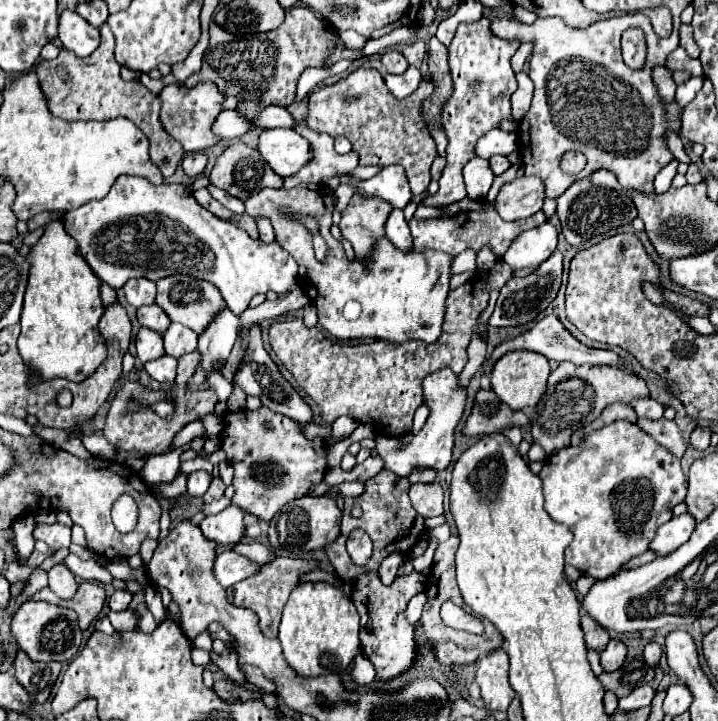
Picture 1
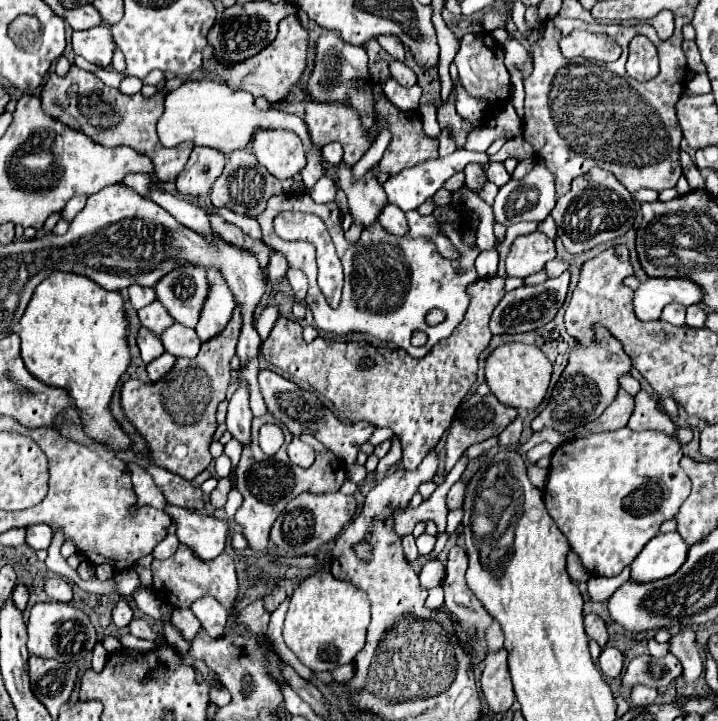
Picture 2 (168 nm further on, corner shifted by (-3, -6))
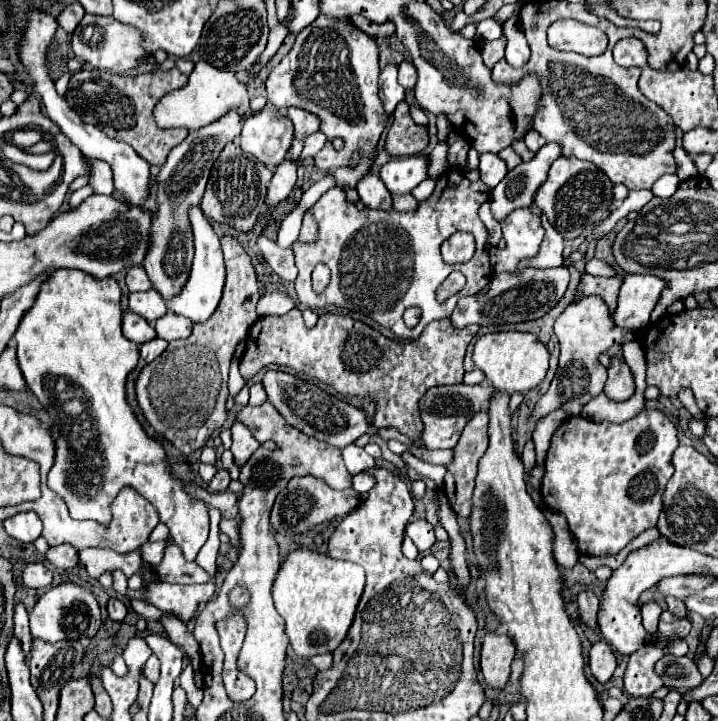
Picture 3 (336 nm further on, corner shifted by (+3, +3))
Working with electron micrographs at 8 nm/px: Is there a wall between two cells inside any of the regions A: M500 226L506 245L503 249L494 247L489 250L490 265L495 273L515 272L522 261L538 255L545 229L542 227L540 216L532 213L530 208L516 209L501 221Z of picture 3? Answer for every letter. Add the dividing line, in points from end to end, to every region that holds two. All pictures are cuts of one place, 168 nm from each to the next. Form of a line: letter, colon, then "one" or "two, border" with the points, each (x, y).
A: one

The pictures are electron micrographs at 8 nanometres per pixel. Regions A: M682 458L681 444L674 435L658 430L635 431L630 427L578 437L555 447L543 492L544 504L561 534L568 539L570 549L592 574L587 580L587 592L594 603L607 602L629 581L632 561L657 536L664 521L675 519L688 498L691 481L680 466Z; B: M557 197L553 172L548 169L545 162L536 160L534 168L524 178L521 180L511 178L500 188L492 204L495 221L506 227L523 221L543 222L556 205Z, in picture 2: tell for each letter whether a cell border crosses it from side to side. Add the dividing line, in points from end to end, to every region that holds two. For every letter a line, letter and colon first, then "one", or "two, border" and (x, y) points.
A: two, border (628, 567), (624, 567), (615, 575), (592, 575)
B: one

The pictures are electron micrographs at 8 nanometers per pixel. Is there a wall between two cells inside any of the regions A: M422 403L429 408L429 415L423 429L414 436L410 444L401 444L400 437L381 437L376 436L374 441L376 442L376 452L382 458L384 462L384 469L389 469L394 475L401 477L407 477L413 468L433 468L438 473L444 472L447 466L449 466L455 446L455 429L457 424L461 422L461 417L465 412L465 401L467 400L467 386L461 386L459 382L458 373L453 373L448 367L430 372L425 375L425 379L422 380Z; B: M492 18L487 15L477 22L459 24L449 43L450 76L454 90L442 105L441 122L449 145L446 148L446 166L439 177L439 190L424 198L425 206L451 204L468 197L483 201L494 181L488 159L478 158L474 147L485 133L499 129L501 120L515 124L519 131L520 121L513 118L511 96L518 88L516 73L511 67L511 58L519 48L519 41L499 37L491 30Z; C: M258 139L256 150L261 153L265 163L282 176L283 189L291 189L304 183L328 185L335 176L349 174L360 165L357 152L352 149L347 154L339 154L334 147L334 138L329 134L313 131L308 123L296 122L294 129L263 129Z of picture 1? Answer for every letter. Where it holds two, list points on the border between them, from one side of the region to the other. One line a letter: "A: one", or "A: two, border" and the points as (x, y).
A: one
B: two, border (476, 157), (473, 157), (461, 169), (467, 196)
C: two, border (294, 128), (308, 142), (312, 156), (296, 174), (287, 176), (284, 179)

